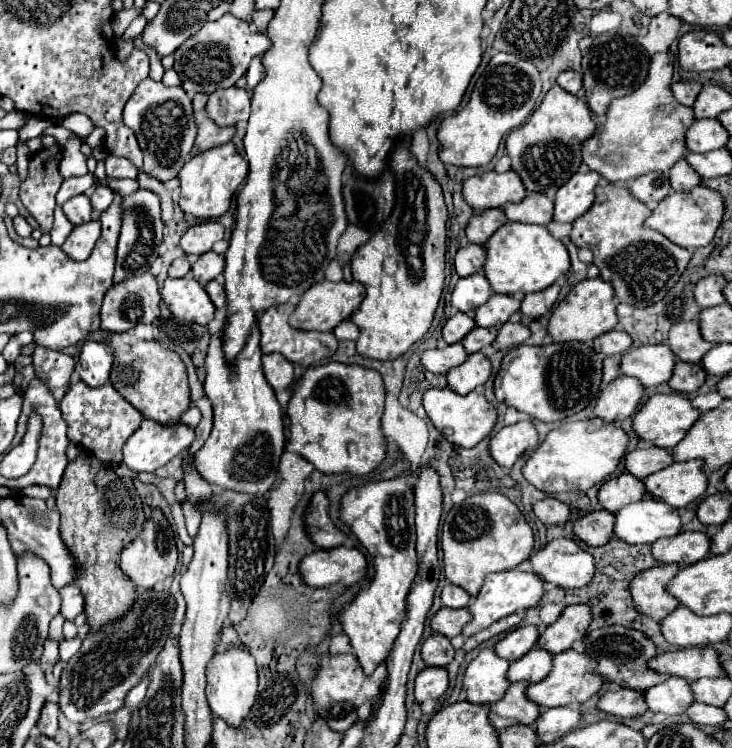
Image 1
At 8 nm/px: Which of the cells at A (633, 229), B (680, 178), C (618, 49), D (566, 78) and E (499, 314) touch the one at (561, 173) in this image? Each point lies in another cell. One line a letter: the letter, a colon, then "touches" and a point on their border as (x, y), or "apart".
A: apart
B: apart
C: touches (588, 107)
D: touches (565, 89)
E: apart

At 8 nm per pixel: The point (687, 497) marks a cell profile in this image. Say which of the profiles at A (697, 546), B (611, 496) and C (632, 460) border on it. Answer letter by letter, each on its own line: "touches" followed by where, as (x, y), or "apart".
A: apart
B: touches (643, 486)
C: touches (658, 470)

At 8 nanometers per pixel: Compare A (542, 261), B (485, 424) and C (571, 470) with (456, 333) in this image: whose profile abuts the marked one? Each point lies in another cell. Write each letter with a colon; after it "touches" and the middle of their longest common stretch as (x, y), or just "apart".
A: apart
B: apart
C: apart

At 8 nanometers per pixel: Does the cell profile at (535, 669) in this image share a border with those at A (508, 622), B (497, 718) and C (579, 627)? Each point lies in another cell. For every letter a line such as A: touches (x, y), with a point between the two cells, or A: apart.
A: apart
B: touches (519, 680)
C: touches (544, 649)

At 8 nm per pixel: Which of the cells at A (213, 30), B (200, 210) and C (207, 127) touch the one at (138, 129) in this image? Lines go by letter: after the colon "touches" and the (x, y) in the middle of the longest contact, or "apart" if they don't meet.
A: touches (185, 90)
B: touches (183, 165)
C: touches (194, 139)

